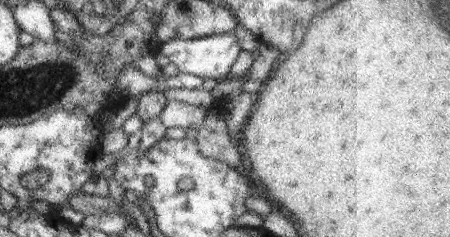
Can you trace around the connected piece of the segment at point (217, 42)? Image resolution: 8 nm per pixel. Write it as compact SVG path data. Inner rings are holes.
M233 32L189 40L173 39L164 42L159 50L160 54L167 56L177 66L179 73L189 73L202 79L215 78L216 80L225 78L229 74L241 51L237 36Z

